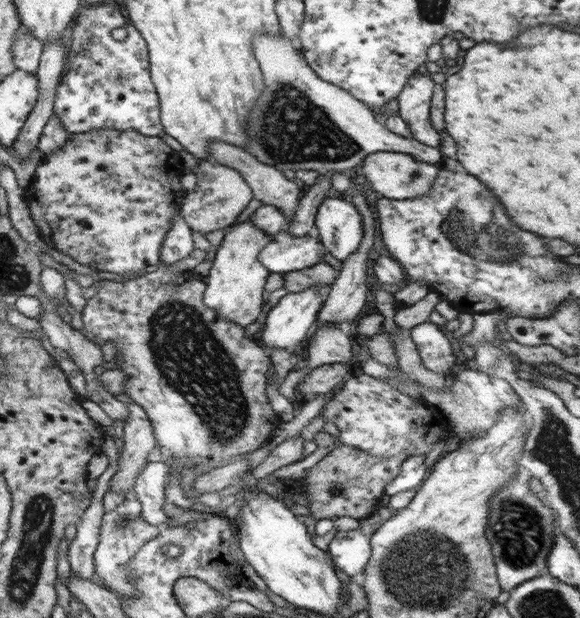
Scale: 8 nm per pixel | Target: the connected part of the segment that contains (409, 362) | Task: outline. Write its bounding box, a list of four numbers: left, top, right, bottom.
[390,327,445,388]

